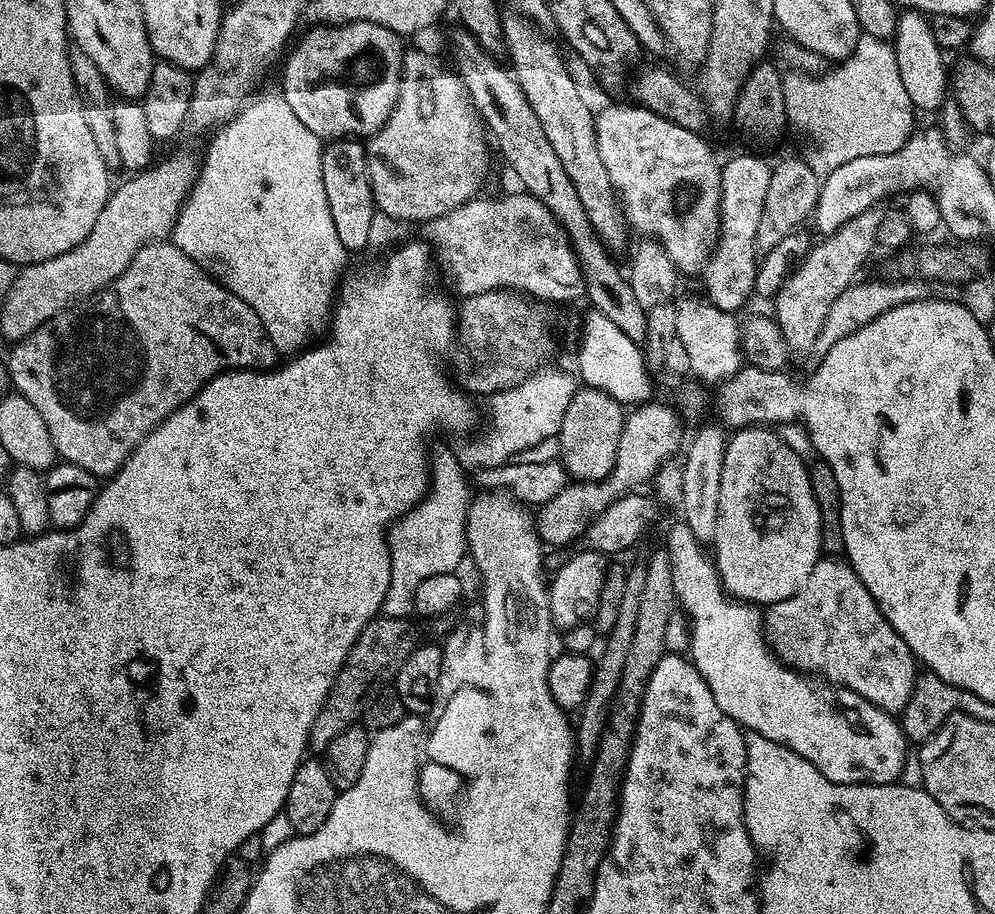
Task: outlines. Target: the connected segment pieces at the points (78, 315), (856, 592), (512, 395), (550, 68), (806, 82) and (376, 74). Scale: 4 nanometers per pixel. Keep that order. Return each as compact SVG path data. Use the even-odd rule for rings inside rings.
M174 243L147 244L134 254L130 266L126 266L124 273L107 288L103 288L96 295L68 308L50 322L38 326L38 330L31 332L25 340L15 341L11 345L12 353L9 354L8 361L6 361L11 387L19 395L28 399L30 406L34 406L34 410L38 410L38 414L42 414L42 422L46 422L46 430L50 430L50 438L56 447L56 455L61 461L74 466L82 466L82 470L86 470L91 476L111 478L123 466L130 453L140 445L140 439L147 432L156 429L167 416L174 414L174 410L178 410L185 402L192 400L194 394L200 392L202 385L207 384L222 372L268 370L277 363L278 353L269 342L264 324L258 318L258 314L254 314L254 310L250 306L246 306L246 302L242 302L242 298L235 296L229 288L224 287L219 279L211 280L204 272L207 271L196 261L191 260L185 252L178 250L178 246Z
M821 558L814 570L810 570L810 578L806 578L800 593L767 605L762 612L762 631L768 647L787 667L819 676L829 684L848 688L889 714L903 712L906 702L910 702L918 675L916 655L910 646L906 646L906 642L902 642L894 626L886 622L862 578L858 578L856 571L843 559Z
M543 369L522 381L517 387L493 395L488 428L480 438L459 449L460 461L467 469L493 469L509 463L513 458L544 439L557 437L564 414L578 389L575 375L562 370Z
M505 15L502 20L510 71L534 110L535 117L542 124L547 141L562 161L562 170L570 174L570 182L574 182L574 190L578 190L582 210L586 210L586 218L590 218L590 226L594 226L596 237L609 252L619 254L628 244L630 229L628 221L624 219L624 209L620 207L616 192L612 189L610 174L606 174L602 154L598 154L593 109L588 109L587 102L580 97L580 88L568 73L555 46L542 33L531 32L527 28L529 25L519 15L511 15Z
M862 34L851 54L833 68L823 74L789 71L782 86L788 124L812 143L806 159L821 178L838 170L842 162L897 152L914 131L914 107L902 86L889 41Z
M359 20L339 26L312 26L298 40L291 45L292 53L290 48L283 57L284 73L280 76L278 88L279 95L286 98L286 103L290 105L290 110L294 110L298 122L302 122L302 126L306 126L306 130L310 130L310 134L314 134L322 142L367 138L377 132L386 118L390 118L398 102L400 71L406 51L405 45L400 45L403 44L402 37L386 26Z

